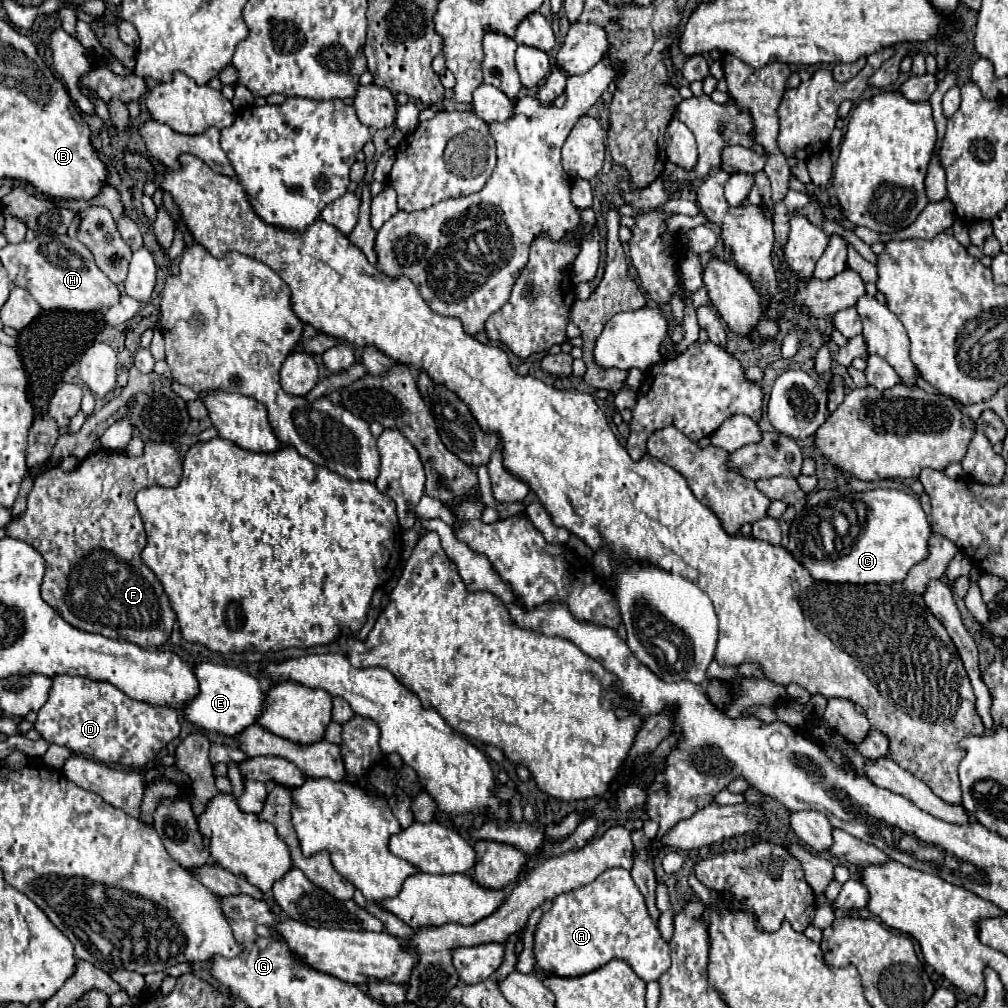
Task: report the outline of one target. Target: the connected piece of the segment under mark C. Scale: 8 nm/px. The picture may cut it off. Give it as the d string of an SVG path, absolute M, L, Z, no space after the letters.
M891 488L857 494L855 498L867 504L867 522L857 528L857 534L845 536L831 532L833 526L827 522L829 514L821 510L821 504L827 504L829 498L835 498L835 492L819 490L813 494L807 500L807 506L795 516L789 530L787 550L811 572L815 580L851 584L901 582L917 562L929 556L929 536L933 530L917 496Z

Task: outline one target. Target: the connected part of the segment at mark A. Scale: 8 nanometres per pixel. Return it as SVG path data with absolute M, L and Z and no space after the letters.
M609 868L591 884L559 894L551 908L543 912L533 952L537 968L543 974L557 976L581 976L605 966L613 958L621 958L641 980L651 982L669 970L671 964L669 944L647 914L645 898L625 868Z

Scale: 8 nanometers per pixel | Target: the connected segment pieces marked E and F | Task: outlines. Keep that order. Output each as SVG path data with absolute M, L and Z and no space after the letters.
M201 662L195 666L193 672L199 682L199 694L193 700L185 702L183 706L185 720L193 722L195 726L207 732L221 732L227 736L235 736L243 728L257 722L265 700L265 692L261 690L257 678L241 672L239 668L221 666L213 662Z
M145 444L143 456L97 450L87 456L73 472L51 468L35 478L27 498L27 512L7 524L7 536L31 544L45 558L45 578L41 584L43 600L55 608L71 626L97 632L113 640L127 640L141 648L157 648L171 636L175 612L157 576L143 564L141 550L147 544L145 528L135 506L135 494L149 486L177 486L181 478L181 456L173 444Z

